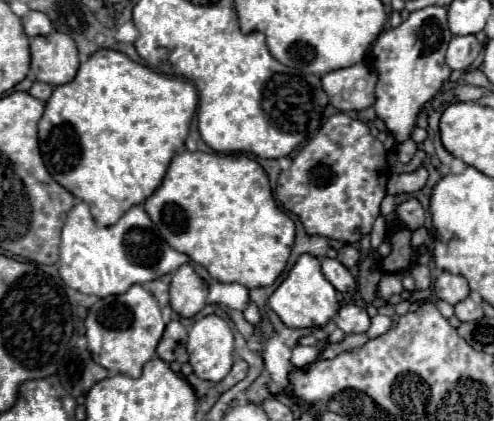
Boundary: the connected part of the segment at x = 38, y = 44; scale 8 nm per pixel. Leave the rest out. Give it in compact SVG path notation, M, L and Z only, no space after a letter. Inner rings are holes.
M52 32L48 36L36 36L30 40L32 72L36 80L60 86L76 76L80 66L80 54L68 34Z

